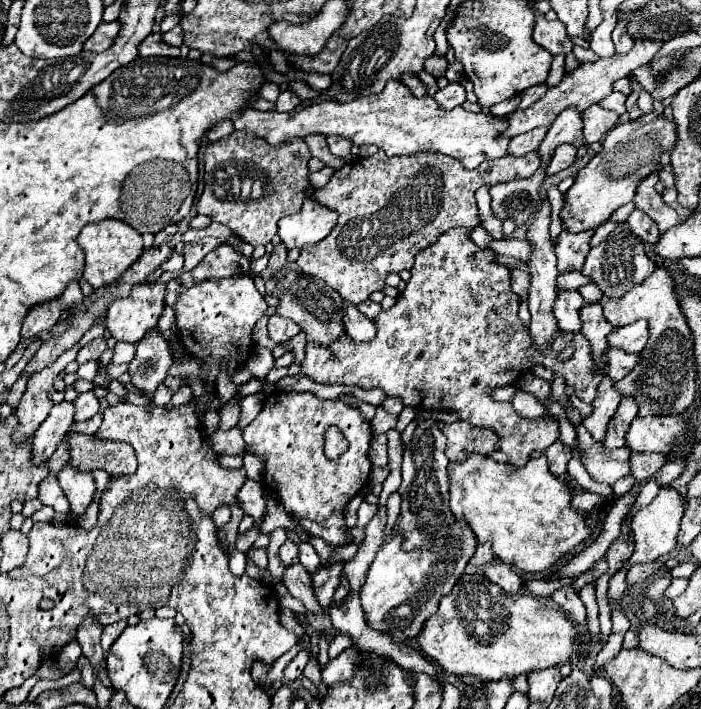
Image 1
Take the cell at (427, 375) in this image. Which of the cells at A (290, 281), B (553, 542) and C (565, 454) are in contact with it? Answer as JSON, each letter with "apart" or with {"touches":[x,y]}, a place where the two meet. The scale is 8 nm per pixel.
{"A":{"touches":[324,344]},"B":{"touches":[519,467]},"C":{"touches":[543,449]}}

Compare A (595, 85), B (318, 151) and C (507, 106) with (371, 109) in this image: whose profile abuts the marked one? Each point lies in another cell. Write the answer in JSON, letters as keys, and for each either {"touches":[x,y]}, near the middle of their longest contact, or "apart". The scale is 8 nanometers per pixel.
{"A":{"touches":[506,128]},"B":{"touches":[315,132]},"C":{"touches":[496,114]}}

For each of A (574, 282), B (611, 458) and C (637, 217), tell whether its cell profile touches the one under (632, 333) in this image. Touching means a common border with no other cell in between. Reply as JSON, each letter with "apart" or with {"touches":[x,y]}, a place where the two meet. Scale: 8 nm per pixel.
{"A":"apart","B":"apart","C":"apart"}

